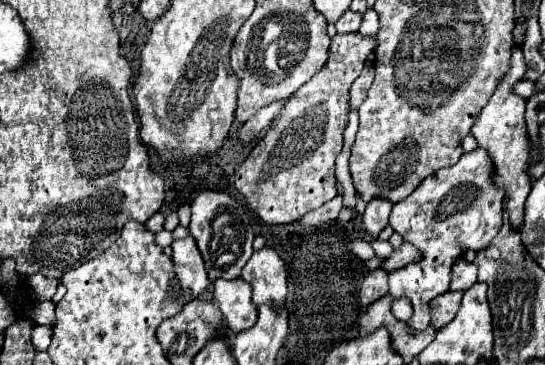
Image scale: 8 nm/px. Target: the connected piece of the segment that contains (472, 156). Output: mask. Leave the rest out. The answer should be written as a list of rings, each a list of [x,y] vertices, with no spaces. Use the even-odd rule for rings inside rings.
[[[475,149],[461,155],[459,163],[453,167],[425,177],[409,197],[393,205],[389,225],[403,237],[403,241],[409,241],[419,249],[421,259],[388,273],[388,293],[393,299],[407,297],[413,303],[413,315],[407,325],[415,331],[429,327],[429,301],[449,291],[453,263],[469,249],[481,251],[487,247],[503,225],[503,191],[489,183],[489,175],[491,159],[487,159],[487,151]]]

